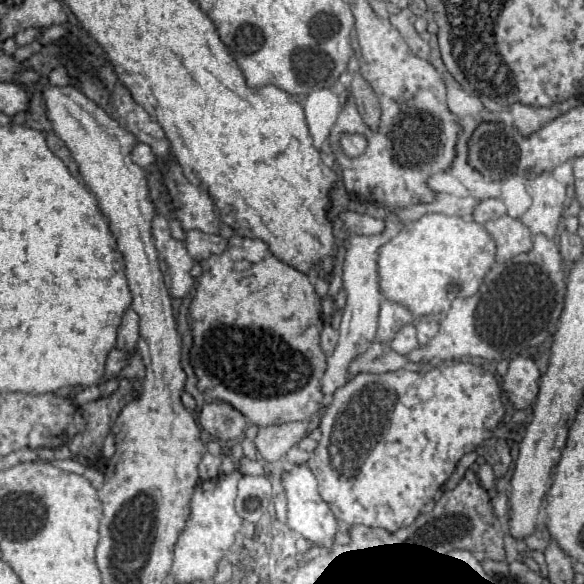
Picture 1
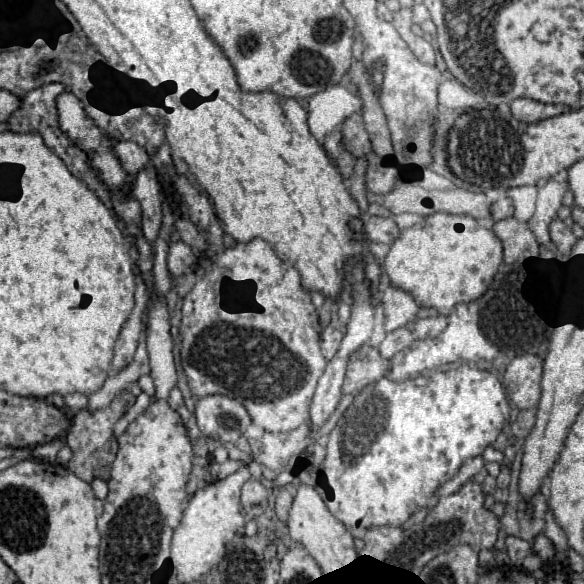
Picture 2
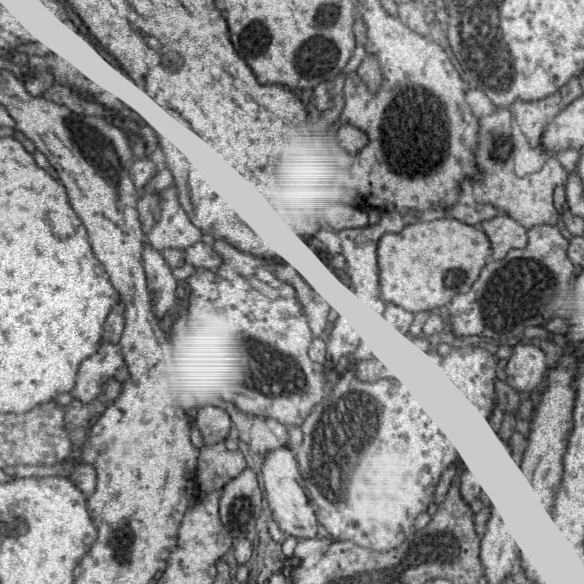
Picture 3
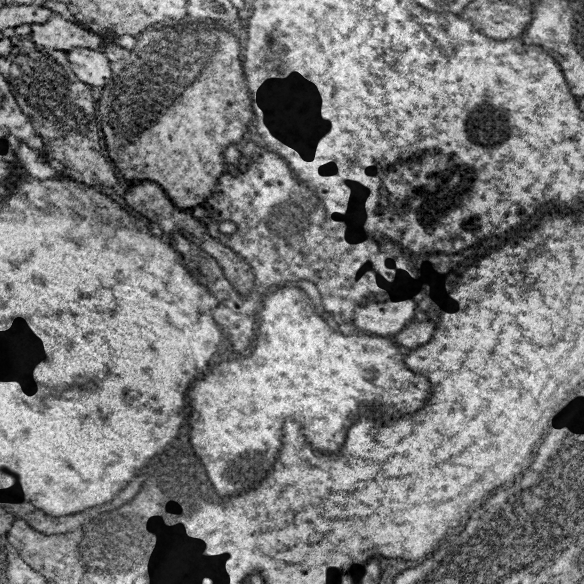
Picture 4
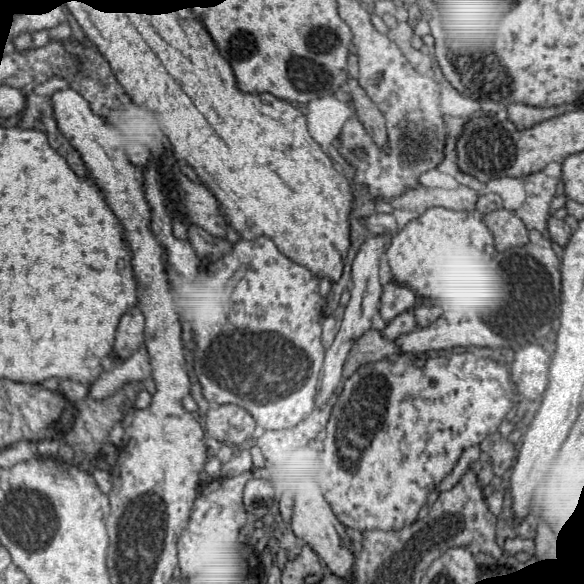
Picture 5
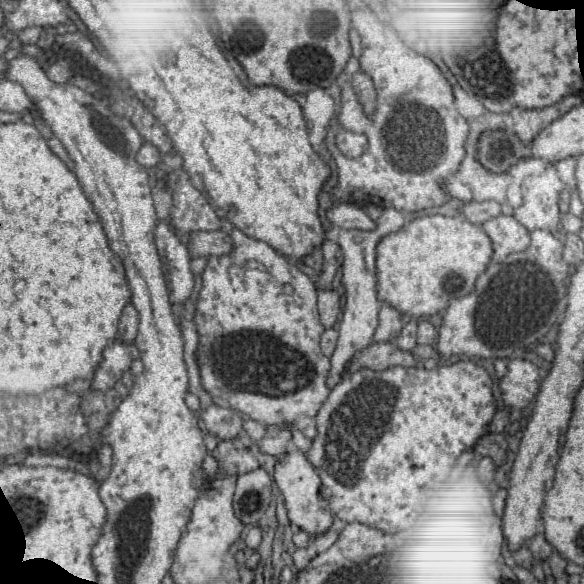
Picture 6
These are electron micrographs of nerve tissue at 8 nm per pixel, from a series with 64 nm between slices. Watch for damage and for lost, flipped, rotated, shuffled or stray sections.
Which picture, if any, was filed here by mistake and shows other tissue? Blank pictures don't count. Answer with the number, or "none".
4

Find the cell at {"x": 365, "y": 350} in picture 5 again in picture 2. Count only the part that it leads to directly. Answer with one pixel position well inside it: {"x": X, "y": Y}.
{"x": 366, "y": 366}

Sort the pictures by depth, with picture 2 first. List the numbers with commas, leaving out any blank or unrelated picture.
2, 5, 1, 6, 3

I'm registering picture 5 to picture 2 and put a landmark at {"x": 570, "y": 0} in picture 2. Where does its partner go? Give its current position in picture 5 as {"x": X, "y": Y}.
{"x": 570, "y": 7}

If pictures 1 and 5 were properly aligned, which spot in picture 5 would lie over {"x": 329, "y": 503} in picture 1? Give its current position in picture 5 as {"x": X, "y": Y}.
{"x": 333, "y": 506}

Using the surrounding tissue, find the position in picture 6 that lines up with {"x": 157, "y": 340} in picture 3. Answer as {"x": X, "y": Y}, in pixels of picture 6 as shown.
{"x": 171, "y": 336}

